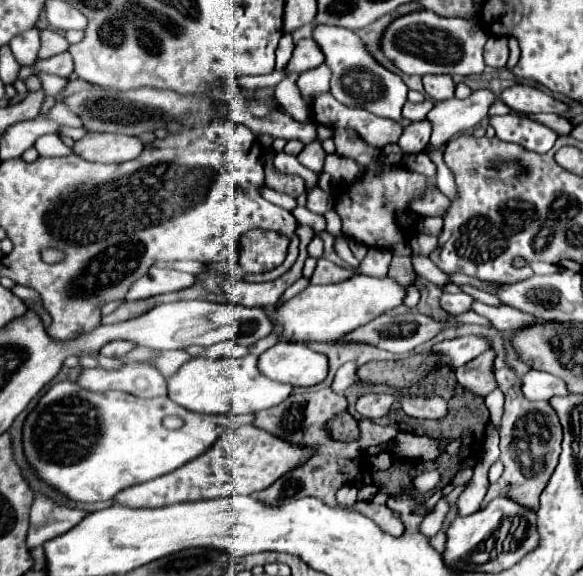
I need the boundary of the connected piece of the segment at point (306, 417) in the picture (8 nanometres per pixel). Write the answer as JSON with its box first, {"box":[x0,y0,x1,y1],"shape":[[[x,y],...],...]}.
{"box":[253,389,397,505],"shape":[[[295,389],[295,393],[291,393],[291,397],[287,397],[287,401],[275,405],[275,409],[265,409],[263,413],[255,413],[255,421],[253,421],[255,427],[267,429],[269,433],[275,433],[275,437],[283,437],[283,441],[287,441],[287,443],[295,443],[299,447],[309,447],[313,453],[303,465],[285,473],[273,485],[255,493],[253,497],[265,501],[265,505],[273,505],[275,497],[279,497],[281,505],[283,505],[283,497],[291,497],[291,501],[303,499],[303,497],[317,497],[325,505],[337,505],[335,491],[343,483],[349,483],[359,473],[363,473],[365,449],[381,443],[381,441],[391,441],[397,433],[393,427],[383,427],[371,419],[361,419],[359,421],[359,429],[361,429],[359,441],[353,441],[353,443],[333,441],[325,429],[325,423],[331,417],[335,417],[337,413],[343,413],[345,409],[347,409],[347,399],[341,395],[335,395],[331,389],[319,389],[319,391]]]}

